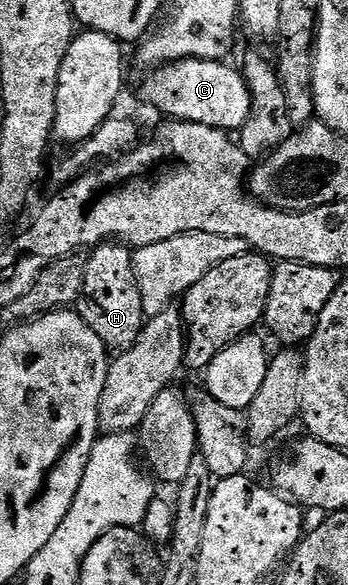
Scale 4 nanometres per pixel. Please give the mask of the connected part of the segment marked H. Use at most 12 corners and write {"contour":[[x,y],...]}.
{"contour":[[103,244],[86,258],[76,312],[120,355],[144,315],[134,260]]}

